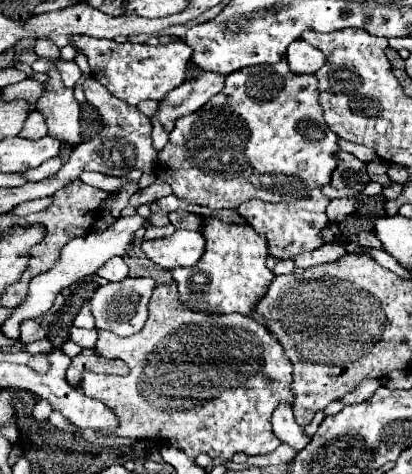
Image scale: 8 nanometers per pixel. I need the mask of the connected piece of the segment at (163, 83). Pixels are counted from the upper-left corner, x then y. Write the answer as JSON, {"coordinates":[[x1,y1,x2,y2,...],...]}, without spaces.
{"coordinates":[[73,35,73,41,87,55,93,79,103,83,109,93,129,105,137,105,143,99,161,101,171,89,185,81,185,67,191,59,191,47,183,41,173,41,167,45,159,43,155,47,129,41,117,43,113,39,95,39,89,35]]}

